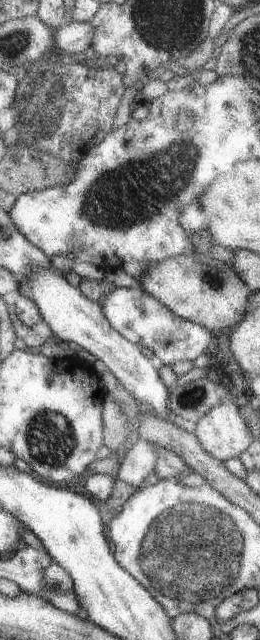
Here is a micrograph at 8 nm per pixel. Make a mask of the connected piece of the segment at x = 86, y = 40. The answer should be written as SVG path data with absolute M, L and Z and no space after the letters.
M91 21L75 22L56 30L57 52L66 52L75 59L88 48L93 49L95 42L95 24Z

